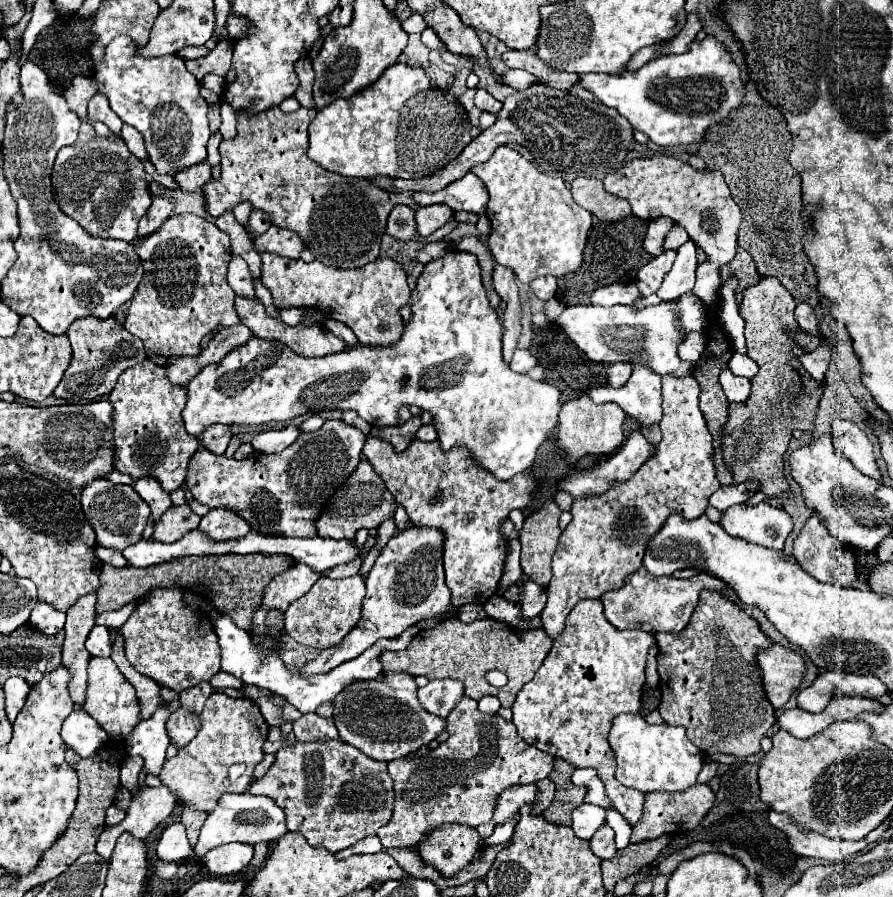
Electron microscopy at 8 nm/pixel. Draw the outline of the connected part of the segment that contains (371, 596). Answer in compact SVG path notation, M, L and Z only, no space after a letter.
M412 526L404 532L394 534L378 556L370 576L366 578L366 596L360 622L356 622L352 634L348 634L348 638L344 638L340 646L332 646L332 650L320 652L300 670L300 674L330 672L332 668L360 656L376 640L396 638L420 620L444 614L450 608L450 590L444 582L442 542L444 534L434 528Z

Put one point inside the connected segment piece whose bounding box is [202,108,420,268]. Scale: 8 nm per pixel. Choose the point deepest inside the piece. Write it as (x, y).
(341, 220)

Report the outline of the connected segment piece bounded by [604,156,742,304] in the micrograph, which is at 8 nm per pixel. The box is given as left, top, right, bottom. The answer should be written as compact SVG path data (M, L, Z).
M672 156L634 158L604 178L604 190L628 200L638 218L648 220L648 206L656 206L656 218L668 216L686 228L688 236L708 256L708 262L696 270L696 286L692 292L704 304L712 304L720 286L720 266L734 258L738 226L742 222L740 208L732 200L724 176L718 170L696 170Z

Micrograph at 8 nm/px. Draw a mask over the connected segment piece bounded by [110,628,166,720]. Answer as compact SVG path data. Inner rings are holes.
M116 628L116 644L112 648L110 658L116 662L120 674L126 678L126 682L130 682L134 686L134 690L136 690L136 696L138 696L138 702L140 702L140 720L150 718L156 712L156 706L166 704L162 700L162 696L160 696L160 686L154 680L138 674L130 666L126 654L124 654L124 642L122 642L122 634L120 634L118 628Z

